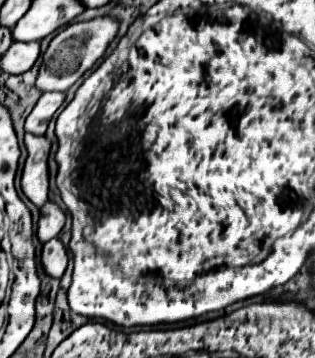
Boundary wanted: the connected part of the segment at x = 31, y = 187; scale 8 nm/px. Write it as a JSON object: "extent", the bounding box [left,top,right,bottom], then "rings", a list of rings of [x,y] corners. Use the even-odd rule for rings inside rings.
{"extent":[22,134,52,208],"rings":[[[26,134],[28,160],[22,172],[22,190],[38,208],[48,200],[48,154],[52,142],[46,136]]]}

